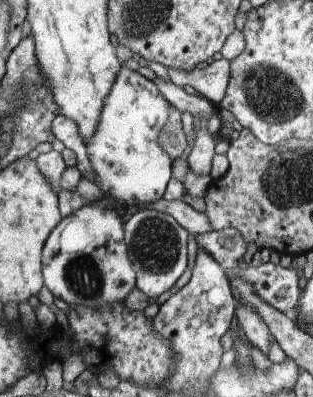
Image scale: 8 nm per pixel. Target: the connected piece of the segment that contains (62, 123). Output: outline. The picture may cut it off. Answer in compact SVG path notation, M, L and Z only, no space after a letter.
M61 114L54 120L53 131L57 138L77 155L78 161L76 165L80 168L82 176L86 176L94 182L96 180L96 172L92 170L92 162L90 162L90 156L88 156L87 144L82 140L82 136L80 136L78 124L74 120L66 118L64 114Z

